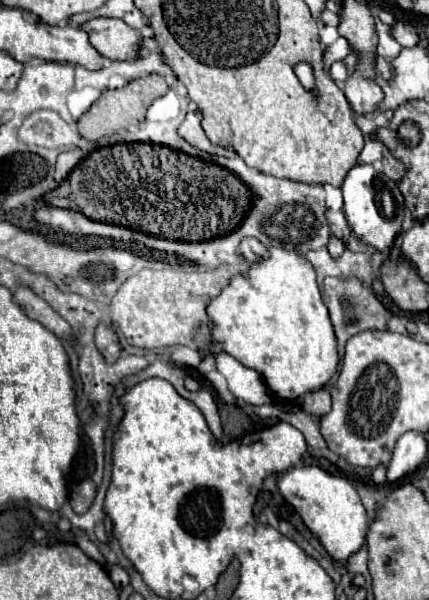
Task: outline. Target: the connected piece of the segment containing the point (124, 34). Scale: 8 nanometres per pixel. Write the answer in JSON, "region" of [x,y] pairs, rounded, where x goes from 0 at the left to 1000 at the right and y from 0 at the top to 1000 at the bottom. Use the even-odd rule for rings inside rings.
{"region":[[[214,32],[191,42],[210,58],[210,72],[252,98],[312,102],[326,95],[331,58],[280,32]]]}

